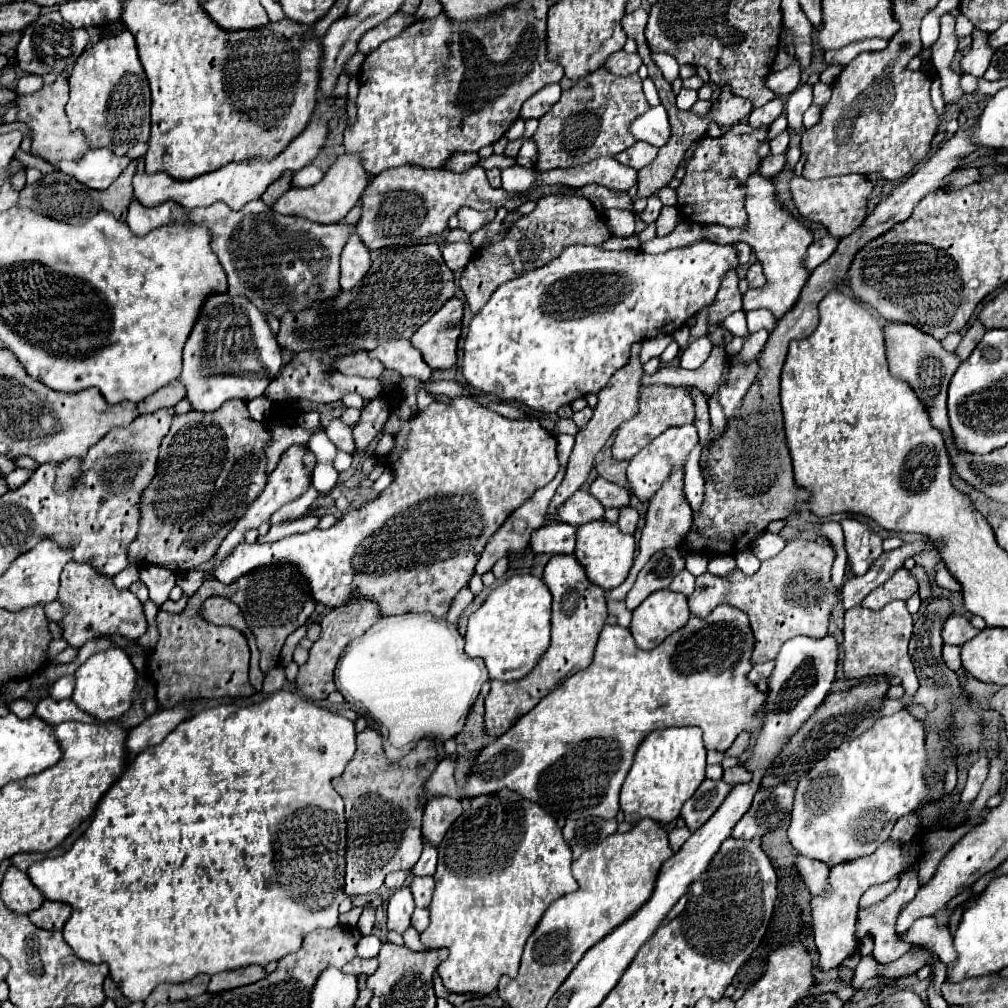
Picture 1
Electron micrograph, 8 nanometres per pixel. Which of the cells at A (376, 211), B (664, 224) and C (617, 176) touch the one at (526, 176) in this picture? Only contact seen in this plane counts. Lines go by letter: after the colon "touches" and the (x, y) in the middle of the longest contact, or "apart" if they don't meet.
A: touches (509, 191)
B: apart
C: touches (536, 177)

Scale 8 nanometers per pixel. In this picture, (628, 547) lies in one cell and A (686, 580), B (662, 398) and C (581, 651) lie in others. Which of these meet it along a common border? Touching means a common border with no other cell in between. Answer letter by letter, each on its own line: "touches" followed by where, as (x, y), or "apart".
A: apart
B: apart
C: touches (587, 575)

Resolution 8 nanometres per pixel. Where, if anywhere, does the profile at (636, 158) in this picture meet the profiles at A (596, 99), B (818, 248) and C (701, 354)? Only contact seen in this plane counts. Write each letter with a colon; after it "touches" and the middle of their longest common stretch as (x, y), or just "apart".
A: touches (625, 149)
B: apart
C: apart

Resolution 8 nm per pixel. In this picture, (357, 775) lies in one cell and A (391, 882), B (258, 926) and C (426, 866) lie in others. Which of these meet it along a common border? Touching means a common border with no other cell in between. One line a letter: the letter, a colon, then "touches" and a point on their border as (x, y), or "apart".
A: touches (394, 871)
B: touches (343, 813)
C: touches (420, 855)

